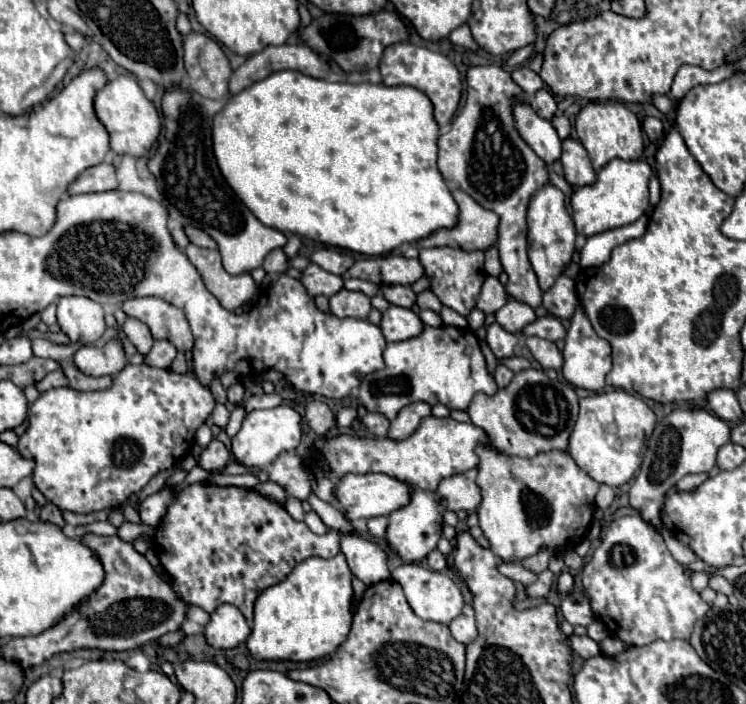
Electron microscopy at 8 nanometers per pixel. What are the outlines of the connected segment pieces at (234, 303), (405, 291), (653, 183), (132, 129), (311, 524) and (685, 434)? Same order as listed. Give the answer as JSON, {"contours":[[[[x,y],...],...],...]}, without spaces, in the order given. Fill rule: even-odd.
{"contours":[[[[189,245],[185,249],[185,255],[189,257],[189,261],[201,273],[207,289],[229,311],[235,311],[237,307],[241,307],[243,303],[247,303],[249,299],[255,297],[257,285],[255,285],[251,273],[229,275],[223,269],[223,261],[221,261],[221,253],[219,251]]],[[[383,285],[383,297],[399,307],[411,309],[417,303],[417,295],[413,293],[411,287],[403,287],[403,285]]],[[[653,175],[649,180],[649,200],[651,206],[657,205],[661,198],[661,186],[659,179],[656,175]]],[[[133,77],[111,79],[95,97],[95,113],[111,137],[111,149],[119,155],[131,155],[135,159],[143,157],[161,133],[161,117]]],[[[315,511],[305,513],[305,523],[307,523],[307,527],[309,527],[313,533],[317,533],[317,535],[325,535],[325,533],[329,531],[327,525],[321,521],[321,517],[319,517]]],[[[705,409],[671,411],[657,423],[655,431],[647,441],[641,471],[629,491],[629,507],[635,509],[643,521],[647,521],[653,527],[659,527],[659,511],[665,491],[687,473],[709,473],[715,465],[719,447],[729,441],[729,433],[729,425]]]]}

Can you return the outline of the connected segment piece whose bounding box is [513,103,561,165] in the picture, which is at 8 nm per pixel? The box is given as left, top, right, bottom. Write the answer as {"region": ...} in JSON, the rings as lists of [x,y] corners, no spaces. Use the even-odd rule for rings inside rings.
{"region":[[[517,103],[513,109],[515,123],[519,135],[527,141],[527,145],[547,163],[555,163],[561,157],[561,139],[553,125],[545,119],[539,119],[529,105]]]}

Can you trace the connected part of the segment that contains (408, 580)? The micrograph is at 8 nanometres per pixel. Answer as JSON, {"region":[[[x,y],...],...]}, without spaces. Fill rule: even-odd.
{"region":[[[409,563],[409,565],[399,565],[391,573],[391,577],[403,587],[407,603],[417,617],[427,619],[427,621],[437,621],[437,623],[451,623],[457,615],[461,615],[463,595],[459,587],[445,573],[429,571],[417,563]]]}

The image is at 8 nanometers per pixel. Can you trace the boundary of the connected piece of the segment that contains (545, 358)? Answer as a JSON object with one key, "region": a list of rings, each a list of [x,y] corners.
{"region":[[[527,337],[525,345],[529,347],[531,355],[541,363],[543,369],[555,369],[561,371],[563,367],[563,355],[557,349],[557,345],[553,341],[541,339],[541,337]]]}

